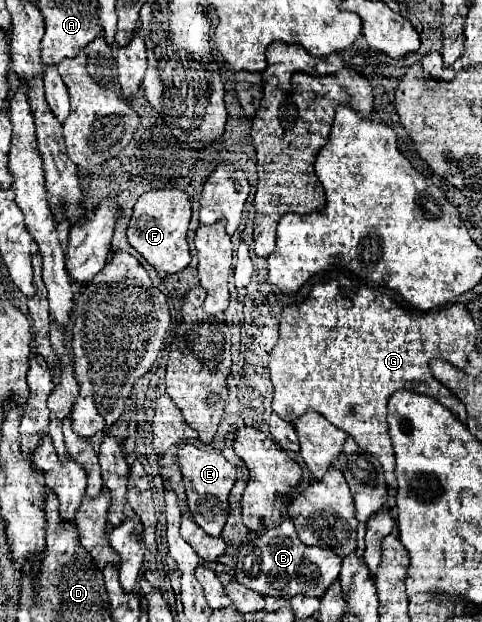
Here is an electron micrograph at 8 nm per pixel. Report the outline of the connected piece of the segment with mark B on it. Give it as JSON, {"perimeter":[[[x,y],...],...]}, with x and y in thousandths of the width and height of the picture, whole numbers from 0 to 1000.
{"perimeter":[[[589,836],[581,846],[556,852],[552,859],[510,868],[494,878],[494,910],[490,932],[510,945],[523,945],[548,958],[614,958],[635,955],[668,961],[676,945],[701,932],[710,913],[710,897],[685,884],[660,878],[635,878],[622,871],[606,836]]]}

